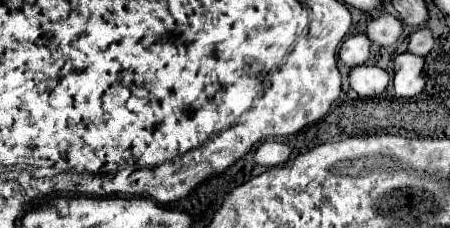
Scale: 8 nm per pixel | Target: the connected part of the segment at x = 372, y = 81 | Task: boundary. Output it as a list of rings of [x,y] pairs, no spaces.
[[[366,64],[354,66],[348,76],[350,88],[354,92],[358,92],[358,96],[366,96],[366,98],[380,96],[386,90],[388,80],[390,80],[390,76],[386,70],[382,70],[378,66],[366,66]]]

